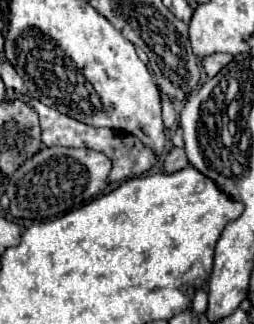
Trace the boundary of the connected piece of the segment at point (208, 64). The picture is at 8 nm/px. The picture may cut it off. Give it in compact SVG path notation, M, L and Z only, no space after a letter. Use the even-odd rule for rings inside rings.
M211 54L207 58L203 58L203 68L207 72L209 78L213 78L223 66L227 66L227 62L231 62L231 54Z

